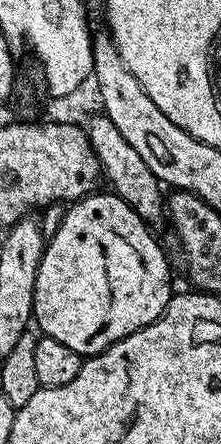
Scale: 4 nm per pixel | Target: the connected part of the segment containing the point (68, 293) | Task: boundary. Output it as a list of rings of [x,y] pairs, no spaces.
[[[96,192],[87,195],[85,198],[79,199],[77,202],[70,203],[64,212],[64,219],[61,220],[60,227],[57,228],[56,234],[52,238],[46,239],[43,255],[41,256],[41,264],[37,268],[37,280],[33,288],[33,322],[46,337],[53,340],[61,340],[61,344],[65,344],[69,348],[73,348],[73,352],[90,356],[92,354],[102,354],[114,342],[120,342],[125,336],[129,336],[133,332],[137,332],[141,328],[145,328],[149,324],[153,324],[163,314],[163,309],[167,306],[168,300],[173,293],[171,287],[171,270],[167,267],[167,258],[163,255],[163,250],[159,247],[159,242],[150,234],[148,223],[137,216],[137,212],[133,212],[133,208],[129,208],[129,204],[125,204],[125,200],[121,200],[119,195],[114,192]]]

